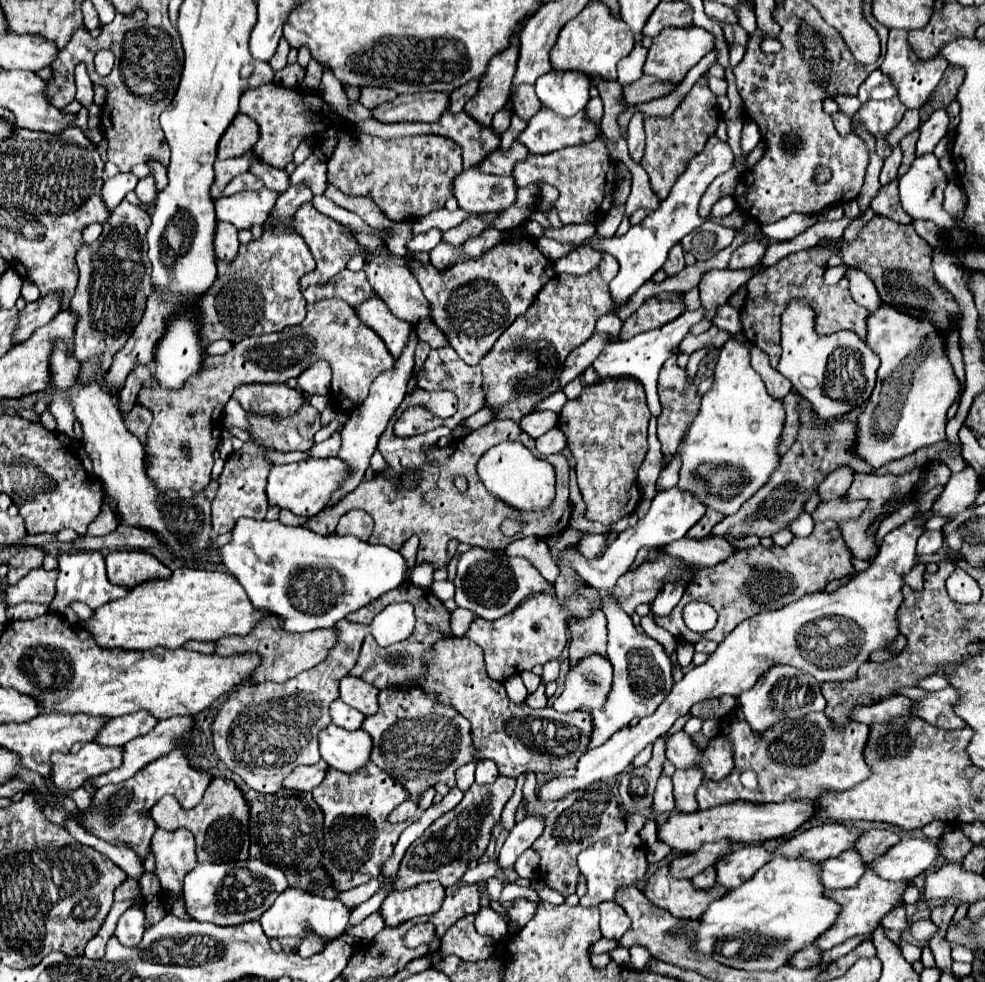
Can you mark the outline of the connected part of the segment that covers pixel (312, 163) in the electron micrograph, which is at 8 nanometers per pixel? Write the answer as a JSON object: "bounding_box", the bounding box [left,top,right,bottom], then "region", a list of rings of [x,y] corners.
{"bounding_box":[289,154,327,194],"region":[[[311,154],[291,176],[289,186],[305,184],[313,194],[323,194],[327,186],[327,166],[315,154]]]}

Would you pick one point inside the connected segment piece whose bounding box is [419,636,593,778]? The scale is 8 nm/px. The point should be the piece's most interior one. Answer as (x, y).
(518, 738)

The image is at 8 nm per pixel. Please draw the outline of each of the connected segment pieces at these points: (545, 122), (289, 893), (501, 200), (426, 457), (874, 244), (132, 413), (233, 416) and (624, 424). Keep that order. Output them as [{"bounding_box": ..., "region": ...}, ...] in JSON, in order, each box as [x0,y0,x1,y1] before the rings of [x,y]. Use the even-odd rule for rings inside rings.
[{"bounding_box":[519,110,601,154],"region":[[[551,110],[537,112],[527,128],[519,134],[519,142],[523,142],[531,154],[549,154],[567,146],[581,146],[593,142],[601,136],[601,124],[593,122],[587,116],[587,110],[571,118],[561,118]]]},{"bounding_box":[261,886,351,942],"region":[[[289,886],[287,890],[283,890],[277,896],[275,904],[261,916],[261,926],[263,926],[263,932],[267,934],[267,938],[283,938],[283,936],[305,938],[311,932],[317,938],[329,942],[329,940],[341,938],[345,934],[349,916],[351,916],[351,910],[345,908],[337,898],[329,900],[323,896],[315,896],[303,888]]]},{"bounding_box":[453,170,517,212],"region":[[[463,170],[453,186],[459,206],[467,212],[499,212],[513,206],[513,200],[517,200],[517,184],[511,176]]]},{"bounding_box":[303,388,571,568],"region":[[[413,388],[413,392],[405,394],[405,400],[401,402],[401,406],[397,408],[397,412],[393,414],[393,420],[389,420],[389,428],[381,434],[381,440],[379,440],[379,446],[377,446],[377,450],[379,450],[379,452],[383,454],[383,458],[387,460],[389,470],[383,472],[383,474],[377,474],[377,478],[375,478],[373,482],[359,484],[353,492],[349,492],[349,496],[345,496],[345,500],[341,500],[341,502],[339,502],[337,506],[333,506],[333,508],[327,508],[325,512],[319,512],[319,514],[307,518],[303,526],[309,528],[309,530],[313,530],[313,532],[317,532],[317,534],[321,534],[321,536],[329,536],[329,534],[335,534],[335,528],[337,528],[337,522],[339,522],[341,516],[345,516],[349,510],[357,510],[357,508],[359,508],[359,510],[365,510],[367,514],[371,514],[371,518],[375,520],[375,528],[373,528],[373,534],[371,534],[371,538],[369,538],[369,544],[385,544],[385,546],[389,546],[389,548],[393,548],[393,550],[399,550],[399,548],[403,546],[403,542],[415,534],[415,536],[419,536],[419,546],[421,546],[418,548],[416,563],[431,562],[435,568],[441,568],[441,566],[447,566],[447,564],[449,564],[449,558],[447,558],[447,542],[449,542],[451,538],[457,538],[457,540],[463,542],[463,544],[471,544],[471,546],[479,546],[479,548],[487,548],[487,550],[499,550],[499,548],[505,548],[505,546],[511,542],[511,538],[513,538],[513,540],[515,540],[515,538],[523,538],[523,536],[545,536],[545,538],[551,538],[551,536],[561,534],[561,532],[569,526],[569,518],[571,518],[571,508],[569,508],[569,474],[571,474],[571,468],[569,468],[567,456],[563,456],[563,454],[547,456],[547,460],[555,466],[555,472],[557,472],[557,496],[555,496],[553,506],[551,506],[547,512],[533,512],[533,516],[531,516],[531,514],[527,516],[527,514],[523,514],[523,512],[519,512],[519,510],[515,510],[515,508],[503,504],[503,502],[497,500],[495,496],[491,496],[491,494],[487,492],[487,488],[481,484],[479,476],[475,474],[475,462],[481,458],[481,454],[483,454],[485,450],[489,450],[491,446],[495,446],[499,440],[503,442],[503,440],[509,438],[509,440],[519,440],[519,442],[521,442],[521,438],[529,438],[529,436],[525,436],[525,432],[521,432],[521,426],[519,426],[517,422],[513,422],[513,420],[501,420],[501,426],[493,426],[493,422],[489,422],[489,424],[483,426],[483,432],[485,432],[485,434],[483,434],[483,440],[481,440],[481,430],[475,430],[473,434],[465,436],[461,442],[449,442],[449,446],[445,446],[445,448],[433,448],[431,452],[427,452],[427,448],[429,448],[429,446],[435,446],[435,444],[437,444],[437,438],[447,436],[447,434],[449,434],[449,428],[435,428],[433,432],[425,432],[423,436],[411,436],[411,438],[397,438],[397,436],[393,436],[393,424],[395,424],[395,420],[397,420],[397,418],[401,416],[401,412],[407,410],[409,406],[423,404],[423,406],[427,406],[433,414],[437,414],[437,416],[441,416],[441,418],[449,418],[449,416],[453,414],[453,408],[455,408],[455,398],[457,398],[455,394],[445,392],[445,390],[425,392],[423,388]],[[443,454],[445,454],[447,458],[453,460],[451,466],[453,466],[453,464],[461,466],[461,470],[459,470],[461,474],[449,474],[449,464],[447,464],[447,458],[443,458]],[[405,468],[419,468],[419,486],[417,486],[415,490],[407,490],[407,488],[403,488],[403,486],[399,484],[399,474],[401,474],[401,470],[405,470]],[[455,476],[465,476],[465,478],[467,478],[469,488],[467,488],[465,492],[459,492],[459,490],[457,490],[457,486],[455,486],[455,482],[453,482]],[[503,520],[519,520],[519,522],[523,524],[523,530],[521,530],[519,534],[515,534],[515,536],[505,536],[505,534],[501,532]]]},{"bounding_box":[839,216,959,336],"region":[[[875,216],[865,224],[865,228],[859,232],[857,240],[853,244],[841,244],[839,256],[843,258],[843,264],[857,266],[863,272],[871,276],[871,280],[877,286],[877,292],[883,302],[893,306],[905,306],[905,308],[919,308],[931,312],[931,322],[941,328],[943,336],[947,336],[949,320],[953,314],[959,316],[959,308],[953,300],[953,296],[943,290],[931,270],[931,254],[933,248],[915,232],[909,224],[897,224],[887,218]]]},{"bounding_box":[121,404,153,446],"region":[[[135,404],[129,412],[121,412],[121,418],[123,418],[123,424],[129,432],[137,434],[137,438],[141,440],[141,444],[145,446],[145,436],[147,436],[147,428],[149,424],[153,422],[153,416],[151,412],[141,406],[141,404]]]},{"bounding_box":[223,397,249,431],"region":[[[232,397],[225,405],[223,412],[223,422],[225,426],[236,426],[244,431],[247,431],[249,428],[246,412]]]},{"bounding_box":[559,376,651,526],"region":[[[633,376],[623,378],[607,378],[603,382],[597,382],[589,388],[589,392],[583,392],[579,398],[569,400],[567,406],[561,410],[559,428],[565,432],[569,440],[569,448],[575,458],[575,474],[577,484],[585,500],[585,518],[591,522],[601,522],[603,526],[613,526],[623,516],[635,512],[641,492],[637,490],[637,466],[643,462],[647,454],[647,424],[649,424],[651,412],[647,408],[645,400],[645,388],[643,384]]]}]

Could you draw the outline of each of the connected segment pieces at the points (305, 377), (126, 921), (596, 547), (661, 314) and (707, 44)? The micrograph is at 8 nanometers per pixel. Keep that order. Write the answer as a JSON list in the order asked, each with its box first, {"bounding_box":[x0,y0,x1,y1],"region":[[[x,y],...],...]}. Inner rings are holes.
[{"bounding_box":[299,362,331,396],"region":[[[315,362],[309,366],[299,378],[299,388],[313,396],[313,394],[329,394],[329,382],[331,382],[331,368],[325,362]]]},{"bounding_box":[115,906,145,948],"region":[[[133,906],[133,908],[125,910],[123,916],[119,918],[115,938],[127,948],[137,948],[143,932],[145,932],[145,914],[143,914],[143,910]]]},{"bounding_box":[579,532,609,558],"region":[[[603,532],[603,534],[585,534],[581,538],[581,544],[579,544],[579,550],[585,558],[595,558],[595,554],[603,554],[605,546],[609,542],[609,534]]]},{"bounding_box":[619,298,685,340],"region":[[[647,298],[645,304],[633,312],[619,332],[621,340],[629,340],[641,332],[649,332],[653,328],[661,328],[663,324],[675,320],[685,312],[683,304],[671,304],[671,302],[659,302],[657,298]]]},{"bounding_box":[645,26,715,82],"region":[[[687,26],[687,28],[665,28],[659,36],[653,38],[653,44],[649,48],[649,56],[645,62],[645,74],[653,74],[659,80],[673,80],[681,82],[689,68],[693,68],[707,52],[715,48],[715,34],[707,32],[699,26]]]}]

